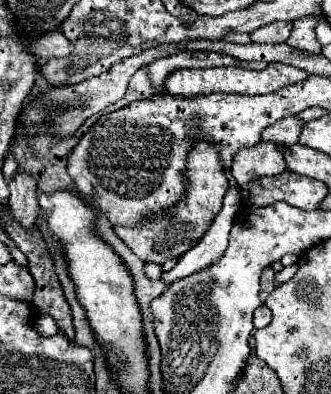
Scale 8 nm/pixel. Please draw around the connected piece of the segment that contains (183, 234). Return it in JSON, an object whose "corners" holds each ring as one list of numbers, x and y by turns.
{"corners":[[197,141,193,149,187,153,187,185,185,185,185,197,165,209,163,213,157,213,153,217,147,217,149,221,131,225,131,227,113,227,115,235,143,261,143,263,165,263,169,257,179,257,181,251,189,251,193,245,199,243,199,239,205,235,205,231,211,227,213,219,221,211,223,195,227,193,229,181,225,177,219,151,211,141]]}

